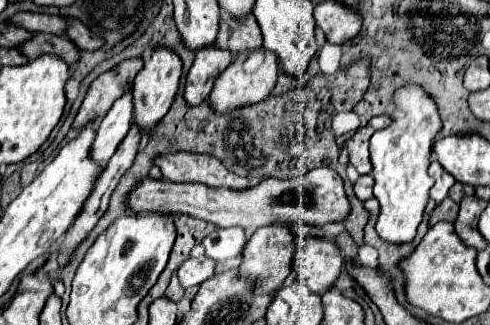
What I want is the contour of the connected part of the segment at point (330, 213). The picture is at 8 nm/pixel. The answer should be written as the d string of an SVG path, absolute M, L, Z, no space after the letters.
M326 166L310 170L306 176L294 180L268 178L262 184L242 192L212 190L202 184L174 184L168 180L146 178L130 194L128 206L138 214L146 214L146 212L188 214L194 218L208 220L222 228L240 226L248 236L252 236L258 228L276 222L280 224L306 222L310 226L326 226L330 222L342 222L350 214L350 202L344 192L342 178Z

